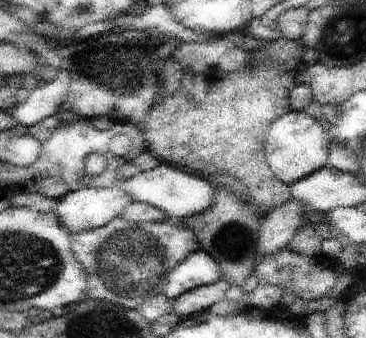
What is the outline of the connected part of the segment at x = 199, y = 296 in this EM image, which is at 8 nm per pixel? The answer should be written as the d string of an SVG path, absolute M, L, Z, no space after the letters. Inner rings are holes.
M225 278L217 280L215 284L201 286L200 288L185 292L182 296L172 301L173 312L181 319L194 316L197 312L209 311L219 301L226 298L229 282Z

